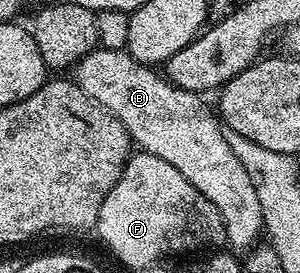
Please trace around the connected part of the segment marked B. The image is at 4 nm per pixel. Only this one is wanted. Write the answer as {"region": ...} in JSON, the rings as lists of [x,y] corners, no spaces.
{"region":[[[96,48],[74,63],[74,70],[73,81],[89,96],[93,96],[97,104],[101,104],[125,124],[127,134],[144,153],[160,156],[161,160],[173,165],[173,168],[181,172],[201,192],[203,198],[209,200],[223,220],[224,237],[233,246],[231,248],[234,251],[246,251],[258,241],[257,236],[261,236],[263,232],[263,217],[255,185],[249,180],[239,158],[227,144],[222,123],[216,113],[200,99],[202,97],[196,91],[174,85],[162,73],[157,74],[156,69],[137,61],[126,50]]]}

